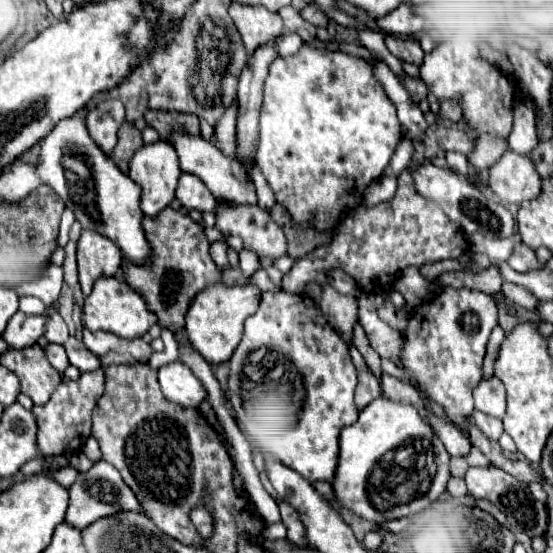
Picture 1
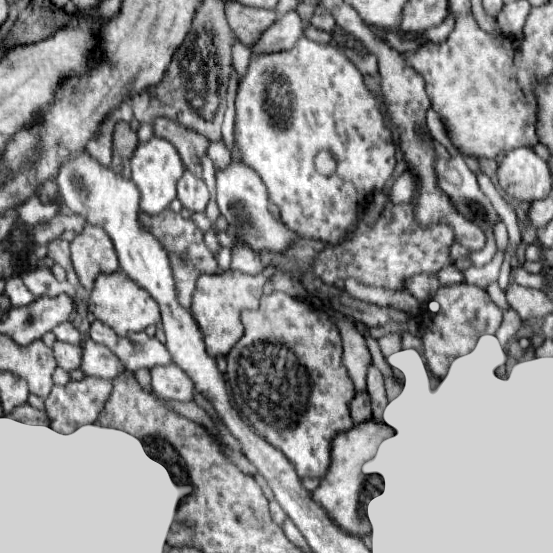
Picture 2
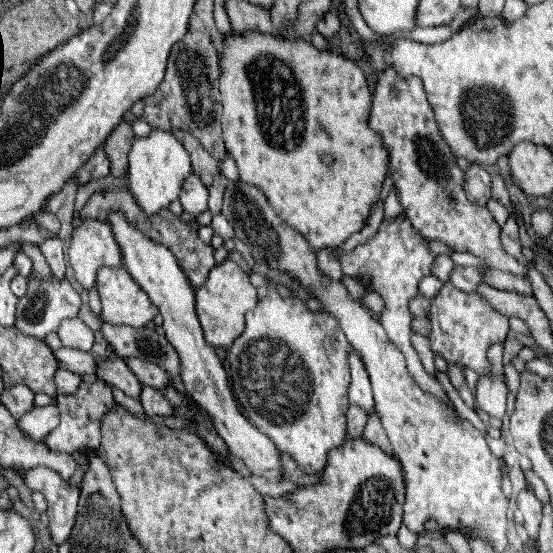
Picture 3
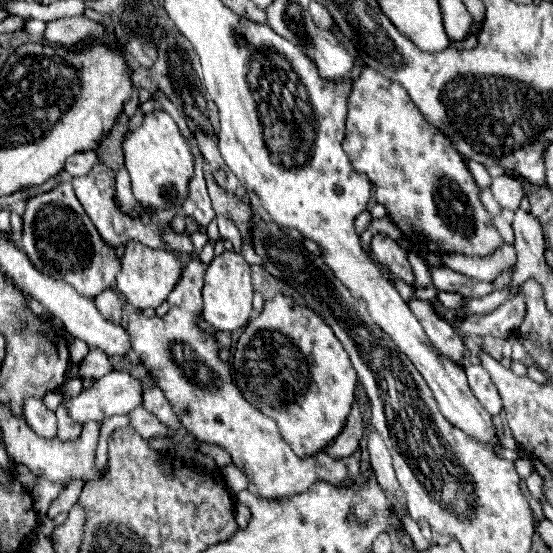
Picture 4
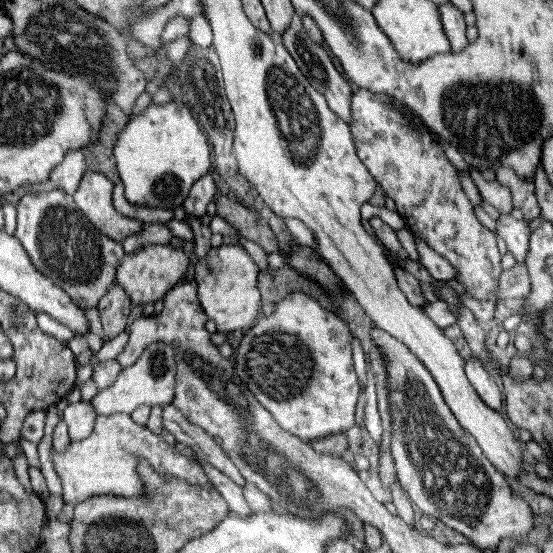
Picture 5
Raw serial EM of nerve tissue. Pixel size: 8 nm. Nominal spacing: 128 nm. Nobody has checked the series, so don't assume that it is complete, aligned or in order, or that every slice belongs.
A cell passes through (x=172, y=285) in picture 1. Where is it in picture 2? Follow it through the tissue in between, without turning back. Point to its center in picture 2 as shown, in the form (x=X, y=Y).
(x=190, y=258)

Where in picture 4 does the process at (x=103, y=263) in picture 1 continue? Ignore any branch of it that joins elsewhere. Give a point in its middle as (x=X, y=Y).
(x=94, y=191)

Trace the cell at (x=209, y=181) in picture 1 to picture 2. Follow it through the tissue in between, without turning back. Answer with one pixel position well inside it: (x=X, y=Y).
(x=242, y=197)

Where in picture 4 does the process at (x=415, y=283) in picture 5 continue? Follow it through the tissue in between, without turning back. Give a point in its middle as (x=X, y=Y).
(x=447, y=341)

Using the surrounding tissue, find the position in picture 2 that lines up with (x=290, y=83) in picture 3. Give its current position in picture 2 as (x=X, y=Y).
(x=290, y=83)

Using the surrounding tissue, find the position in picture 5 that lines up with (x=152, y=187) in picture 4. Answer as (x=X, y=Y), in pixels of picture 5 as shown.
(x=151, y=189)

